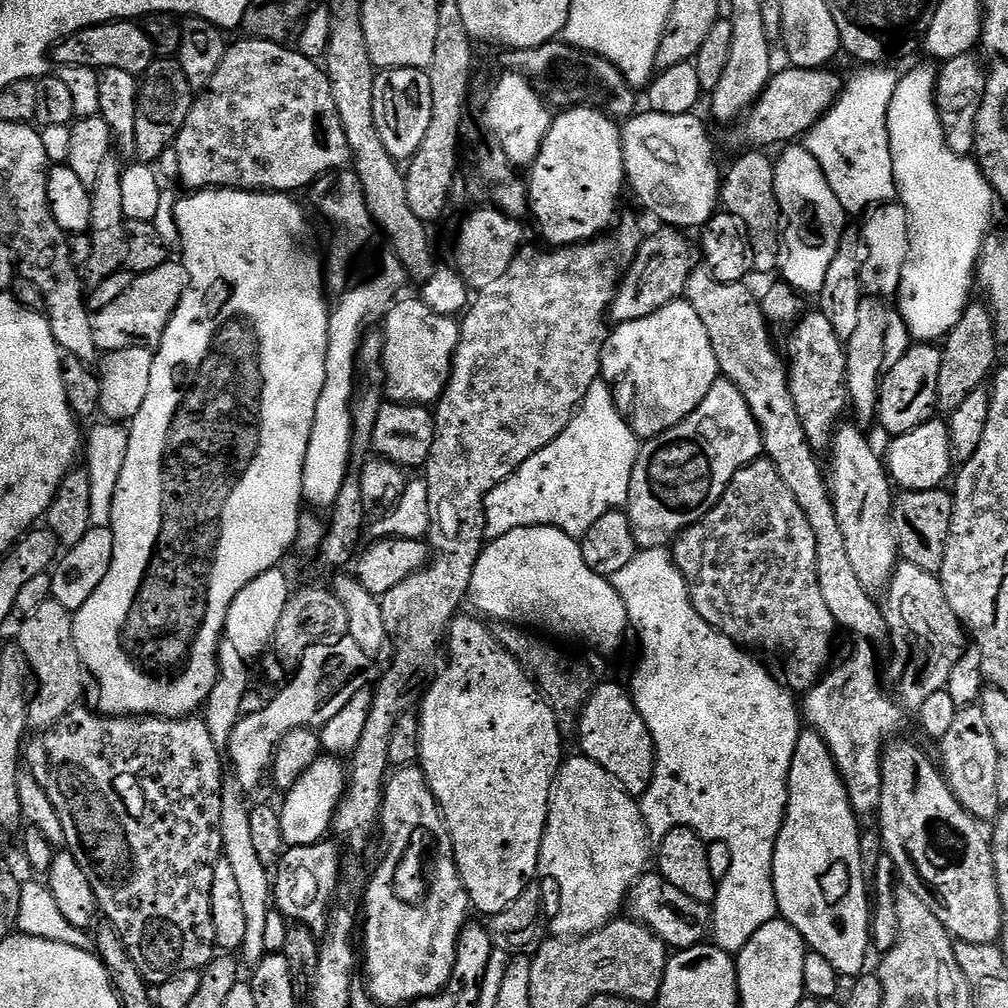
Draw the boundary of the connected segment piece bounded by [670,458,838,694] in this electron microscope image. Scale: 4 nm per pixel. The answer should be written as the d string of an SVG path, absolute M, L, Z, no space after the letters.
M761 458L738 470L714 510L681 532L670 551L688 581L694 610L710 626L729 636L741 648L763 657L772 677L793 693L803 694L818 683L829 667L832 639L838 633L838 625L822 598L822 586L818 586L814 530L772 460Z

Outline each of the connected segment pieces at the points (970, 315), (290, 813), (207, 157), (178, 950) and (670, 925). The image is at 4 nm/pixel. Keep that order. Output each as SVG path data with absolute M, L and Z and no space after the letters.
M969 303L964 309L962 318L958 318L958 322L948 331L948 335L942 341L942 370L938 370L936 407L944 414L958 410L958 406L962 406L962 402L966 402L966 397L974 394L974 390L985 387L986 381L997 367L998 345L992 309L987 303L979 303Z
M321 755L283 797L284 805L279 805L278 811L282 822L282 838L288 848L318 844L327 837L324 835L329 835L336 807L346 791L346 768L340 764L343 763L335 756Z
M243 38L237 44L227 45L222 66L210 78L208 87L203 89L195 97L190 114L182 126L182 130L176 135L174 153L176 152L176 164L180 167L180 180L188 190L207 190L209 188L238 188L246 192L282 192L285 194L299 193L299 188L307 189L316 183L321 176L330 172L344 170L349 167L352 159L352 151L346 142L346 130L342 130L342 118L338 118L338 106L334 106L334 94L330 90L327 71L317 61L306 58L298 50L292 52L283 43L274 40L258 40L255 38Z
M77 706L71 708L53 728L43 729L27 741L22 753L27 771L46 790L46 798L54 802L58 818L62 818L62 830L66 830L66 848L78 858L78 866L90 878L94 886L96 903L99 911L106 915L107 923L116 929L132 961L147 979L149 985L165 984L170 976L183 972L200 972L217 956L216 939L214 938L214 918L210 906L210 890L214 886L214 866L222 859L224 843L222 842L222 790L225 773L220 773L221 749L216 747L210 730L199 715L193 714L183 718L167 716L106 716L99 711Z
M645 871L629 892L626 904L629 909L632 907L631 919L643 922L669 949L693 948L695 944L703 944L709 939L712 908L690 898L690 894L682 894L678 886L670 886L659 871Z

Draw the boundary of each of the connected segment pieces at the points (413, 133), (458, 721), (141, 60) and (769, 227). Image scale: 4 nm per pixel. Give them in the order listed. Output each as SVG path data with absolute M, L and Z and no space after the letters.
M385 68L374 82L374 122L378 122L378 134L386 142L386 150L397 162L407 162L422 146L422 137L430 127L430 78L422 68Z
M457 615L456 619L452 621L452 627L448 630L446 637L448 665L445 668L443 665L439 669L438 675L427 685L418 704L420 718L418 767L426 774L430 790L440 804L440 811L444 814L444 823L447 824L448 832L452 836L452 849L456 855L456 865L460 871L464 888L468 891L471 907L475 911L477 908L478 911L485 912L485 917L490 918L494 914L506 910L506 906L510 906L510 902L514 902L514 898L518 898L518 894L522 894L522 890L526 890L529 884L537 879L536 876L540 872L540 847L548 825L548 806L552 803L552 790L562 763L562 755L560 756L562 733L554 710L545 702L544 695L536 687L536 681L524 671L516 658L510 654L510 650L506 650L506 646L502 646L499 635L495 631L491 632L483 624L483 622L485 623L483 619L477 618L475 615L472 615L473 617L464 615Z
M111 20L105 24L95 24L89 28L78 30L53 47L50 53L51 63L65 68L66 66L86 66L87 68L126 70L127 74L140 78L151 69L152 63L158 59L156 48L150 42L147 27L136 20Z
M748 150L722 176L720 199L723 211L734 214L744 223L752 247L752 267L757 273L777 271L782 255L782 217L774 190L776 166L771 155L760 150Z

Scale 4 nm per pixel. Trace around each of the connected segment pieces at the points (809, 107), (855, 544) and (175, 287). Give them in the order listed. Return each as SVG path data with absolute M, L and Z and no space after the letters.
M784 66L781 72L779 69L770 78L763 94L748 109L739 125L741 128L732 136L733 142L772 150L768 148L774 147L775 144L788 146L807 136L808 131L830 111L832 105L840 98L842 80L828 71L832 70L791 66Z
M841 423L833 435L830 445L832 465L827 465L826 468L828 491L832 494L834 514L838 518L838 526L842 526L842 539L846 541L846 551L850 557L850 563L852 563L854 571L858 573L858 582L862 582L862 586L866 586L870 590L883 589L892 579L900 556L900 547L896 544L896 531L892 528L894 485L881 453L879 456L872 449L871 442L859 432L861 429L855 423L852 424Z
M169 262L158 266L158 270L139 273L127 290L110 302L110 306L93 315L92 329L97 353L107 354L128 347L155 349L166 334L166 326L187 282L188 276L180 262Z

